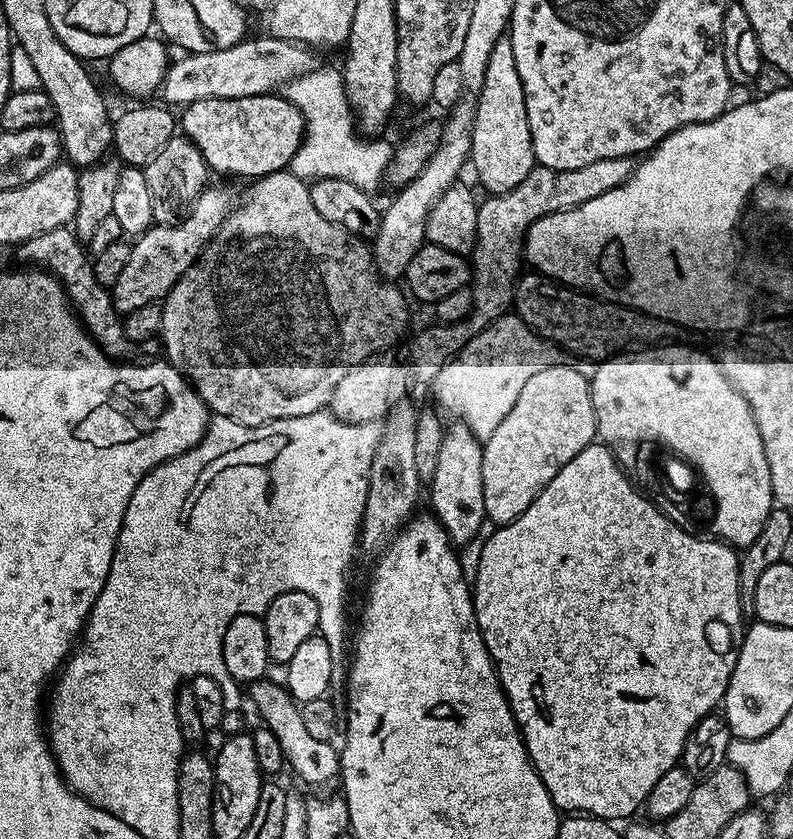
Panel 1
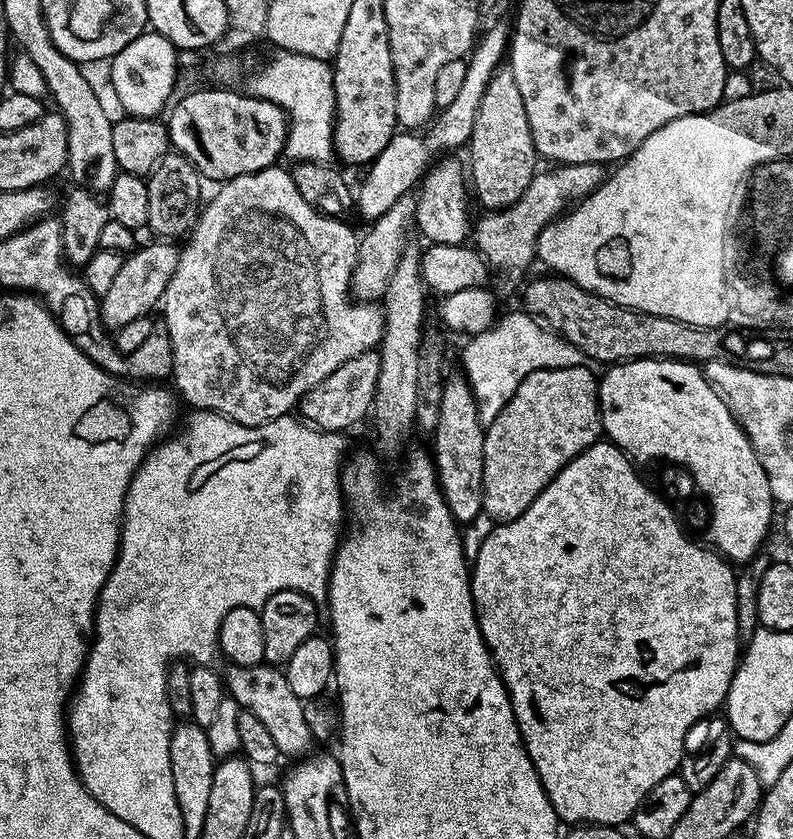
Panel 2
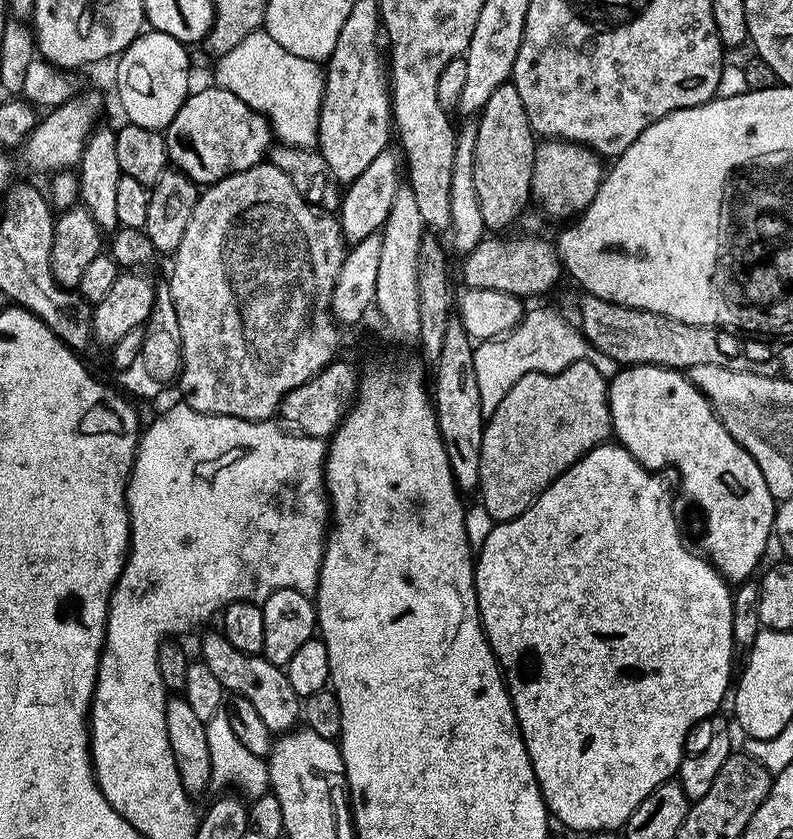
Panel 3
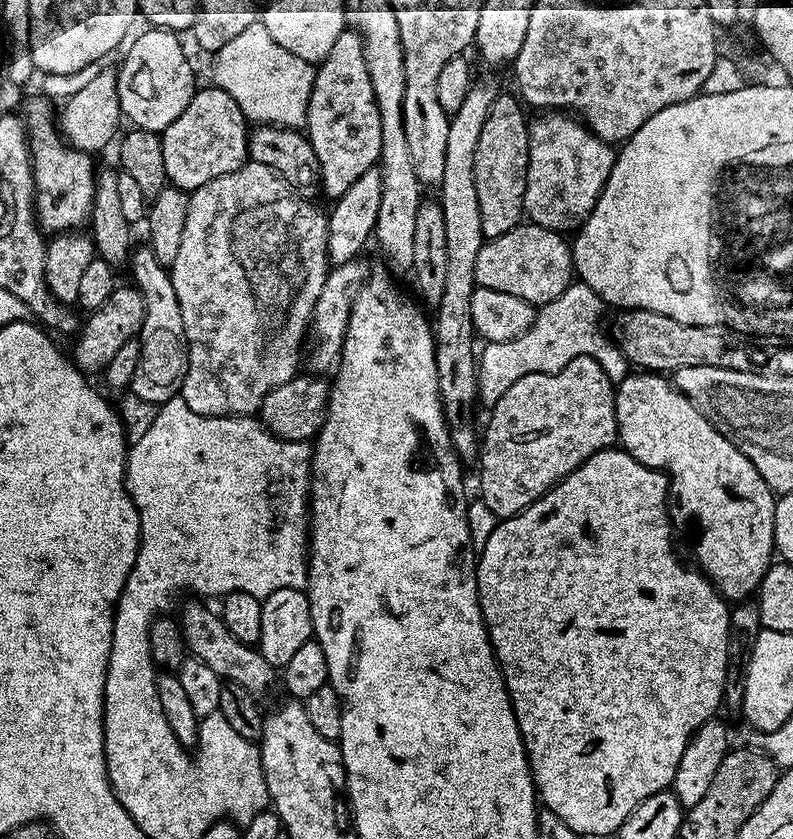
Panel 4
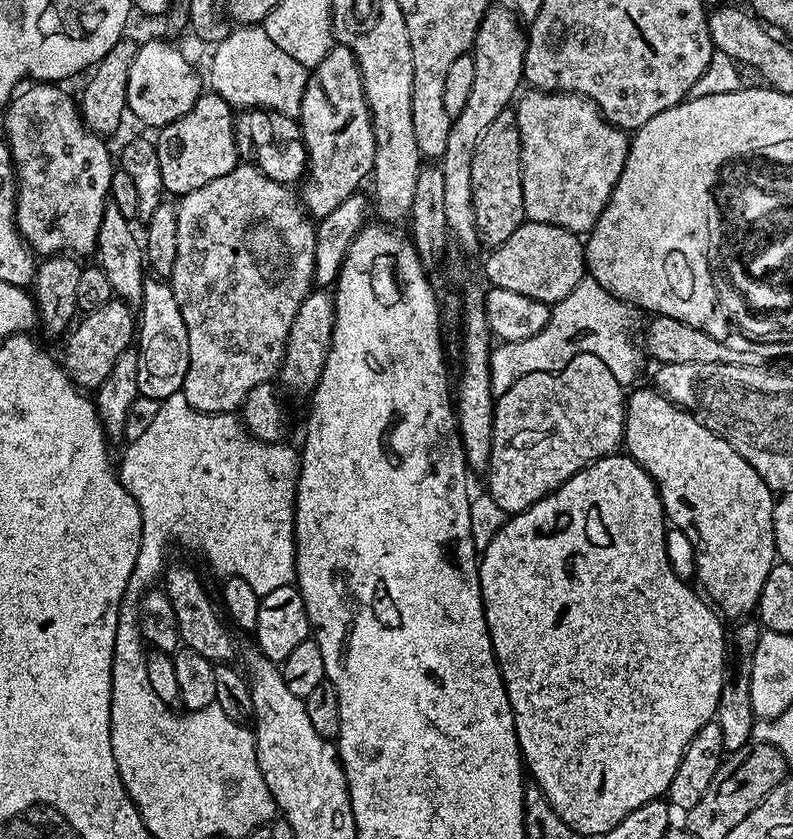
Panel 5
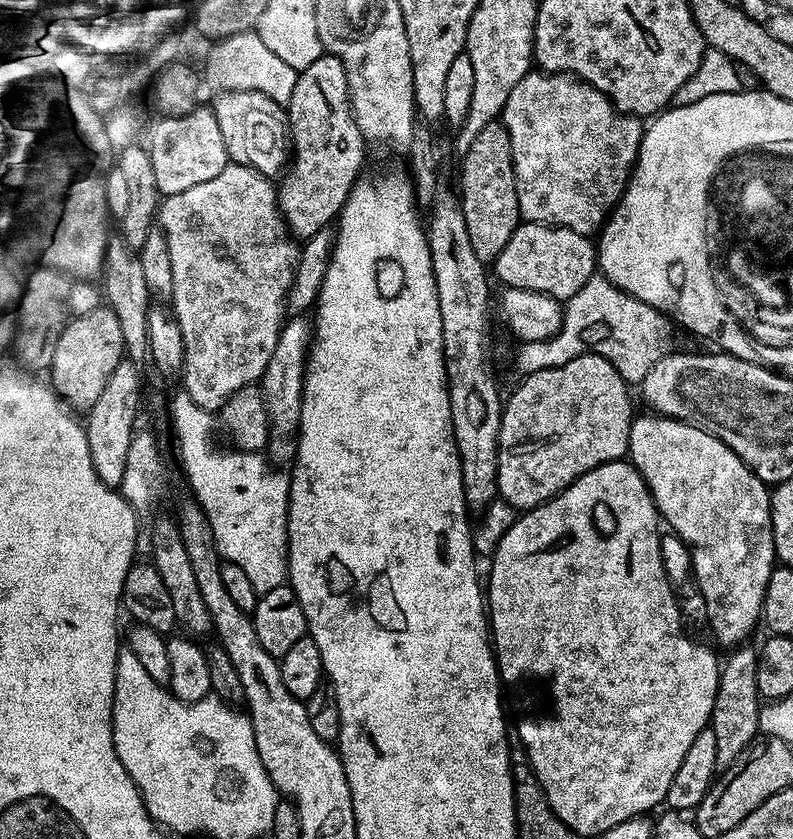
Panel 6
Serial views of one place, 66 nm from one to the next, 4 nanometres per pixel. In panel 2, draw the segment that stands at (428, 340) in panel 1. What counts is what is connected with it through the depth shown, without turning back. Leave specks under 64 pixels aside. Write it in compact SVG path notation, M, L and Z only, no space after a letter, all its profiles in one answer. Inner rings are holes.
M561 164L553 169L553 172L537 171L518 202L508 208L485 211L484 217L477 224L475 221L474 247L494 273L494 284L496 280L497 288L495 291L501 297L510 295L516 287L517 291L525 283L529 275L528 267L532 260L534 264L537 259L536 243L542 230L573 202L586 199L606 179L606 168L603 164ZM376 350L364 352L358 358L350 358L346 362L342 362L342 366L338 366L338 370L334 370L334 374L330 374L330 378L318 382L318 386L314 386L314 390L310 390L300 399L298 405L299 415L312 427L318 428L322 432L347 433L347 428L354 427L367 412L369 415L373 411L379 370L380 354Z

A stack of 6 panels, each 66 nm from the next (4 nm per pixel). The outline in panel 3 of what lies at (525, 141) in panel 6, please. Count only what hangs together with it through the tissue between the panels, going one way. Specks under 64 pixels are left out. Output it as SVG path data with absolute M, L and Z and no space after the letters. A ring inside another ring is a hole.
M549 140L537 143L532 175L532 200L548 216L556 220L567 221L579 217L586 211L594 194L598 194L606 171L601 157L581 144L572 144L569 140Z

